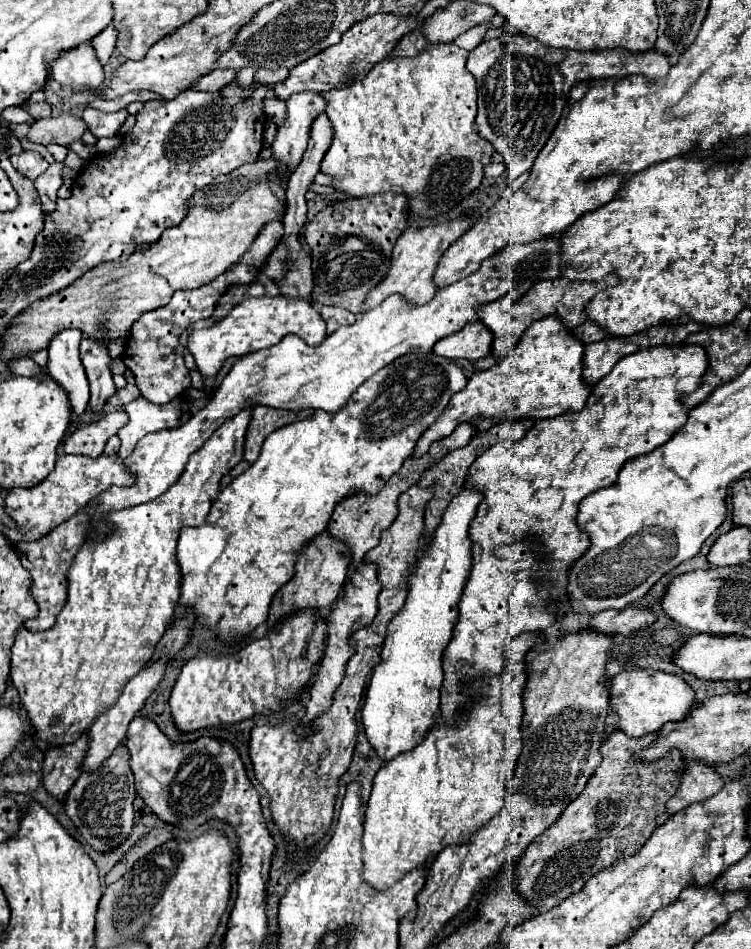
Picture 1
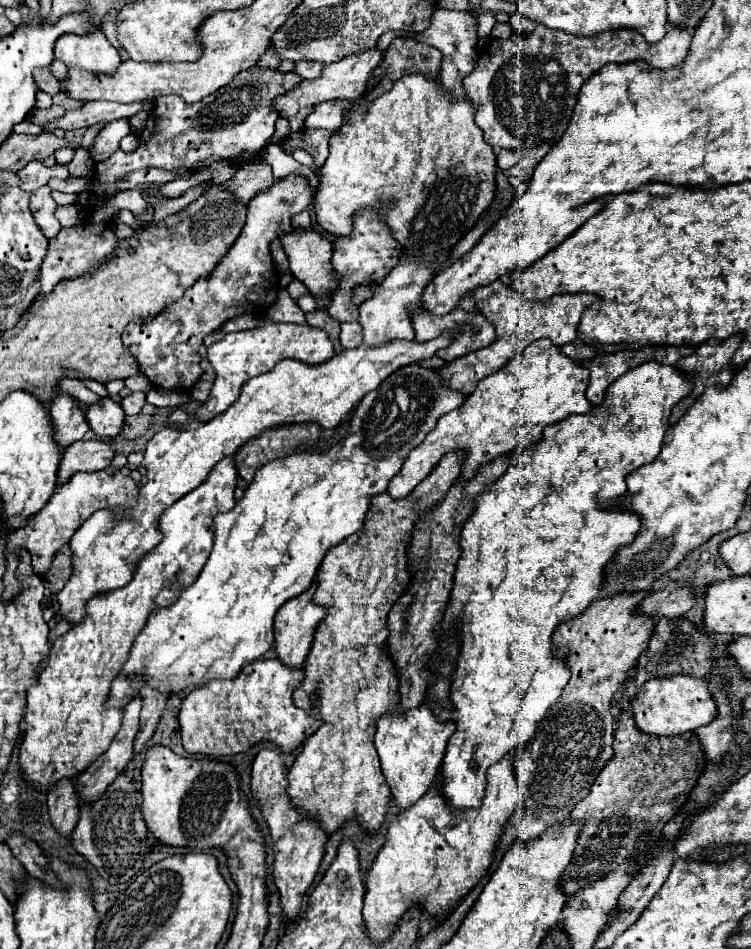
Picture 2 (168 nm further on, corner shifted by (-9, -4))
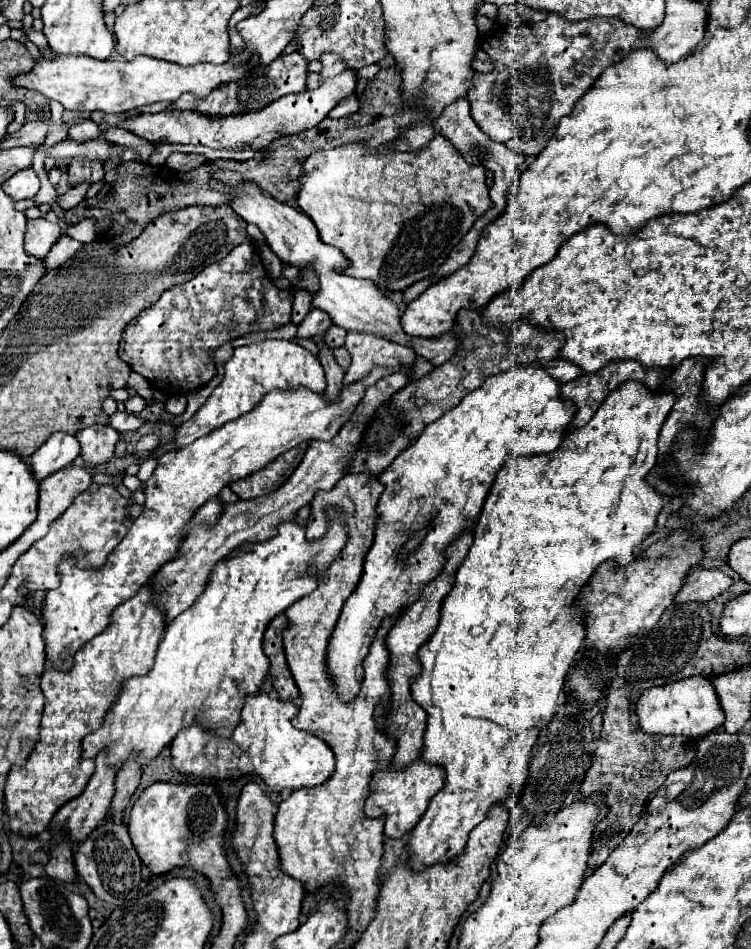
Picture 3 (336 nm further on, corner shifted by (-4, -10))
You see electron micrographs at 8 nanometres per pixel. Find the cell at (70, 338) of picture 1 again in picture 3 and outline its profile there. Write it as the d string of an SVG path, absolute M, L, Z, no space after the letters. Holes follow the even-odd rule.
M55 432L31 458L29 458L29 468L35 476L37 482L43 478L51 476L53 472L59 472L61 468L69 466L81 452L79 442L75 436Z

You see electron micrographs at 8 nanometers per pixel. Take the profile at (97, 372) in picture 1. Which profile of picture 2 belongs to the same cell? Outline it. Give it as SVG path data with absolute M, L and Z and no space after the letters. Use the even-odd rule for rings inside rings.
M104 396L104 398L100 398L98 404L92 404L86 408L88 424L98 438L116 436L124 424L124 416L126 414L120 408L120 404L116 400L112 400L110 396Z

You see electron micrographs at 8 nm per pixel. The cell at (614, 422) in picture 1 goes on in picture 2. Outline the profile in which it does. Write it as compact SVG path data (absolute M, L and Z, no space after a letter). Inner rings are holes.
M644 362L632 370L628 370L626 374L622 374L616 382L612 382L612 386L608 386L604 400L594 406L588 414L570 414L568 418L550 424L544 428L542 438L534 444L528 446L526 450L522 450L520 454L512 456L506 472L492 482L490 486L484 488L484 492L480 492L478 496L474 496L472 500L472 514L468 516L468 520L462 526L462 534L460 534L460 548L462 548L462 556L458 560L458 568L456 568L456 576L454 576L454 588L452 588L452 596L450 596L450 604L448 604L448 612L446 612L446 624L452 618L460 618L460 656L458 656L458 666L452 674L452 684L450 684L450 700L454 704L454 712L444 712L438 706L434 706L436 714L442 720L454 720L456 722L456 732L448 738L448 746L446 746L446 756L444 756L444 764L442 764L442 782L444 782L444 796L448 798L450 806L454 808L478 808L484 796L484 786L486 786L486 770L498 762L498 758L502 758L508 750L524 750L524 746L530 742L530 738L534 736L534 730L538 726L538 722L544 718L546 710L558 700L558 696L562 694L568 678L570 678L570 670L564 664L564 650L558 652L558 658L554 658L552 654L552 632L558 628L560 622L564 620L572 620L576 616L580 616L590 604L592 600L596 600L600 596L602 590L602 570L604 564L612 558L612 554L622 546L628 544L636 532L640 530L640 518L636 518L636 514L630 512L596 512L594 502L596 500L614 500L618 496L622 496L626 492L624 486L624 478L648 464L654 462L654 458L660 454L662 450L662 440L664 434L670 426L668 416L672 412L672 408L688 396L688 392L692 390L692 382L686 376L686 372L682 372L676 366L666 366L660 362Z

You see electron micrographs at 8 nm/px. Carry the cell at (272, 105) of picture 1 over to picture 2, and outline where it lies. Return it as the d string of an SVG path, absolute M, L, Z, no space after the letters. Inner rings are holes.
M296 149L292 153L293 157L301 164L313 169L317 176L320 176L320 168L316 168L311 155L303 149Z

